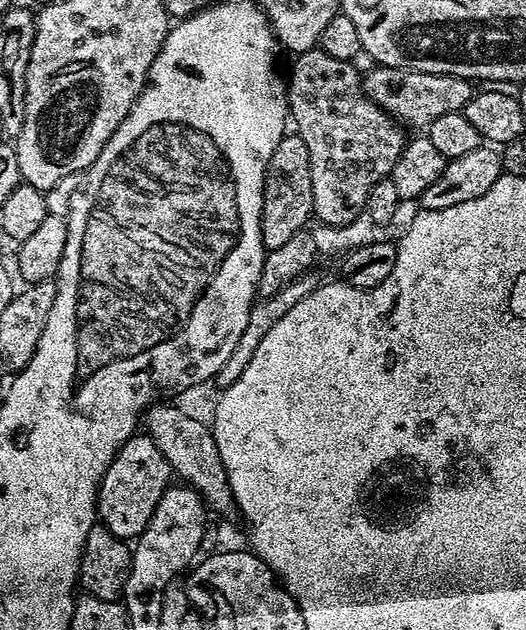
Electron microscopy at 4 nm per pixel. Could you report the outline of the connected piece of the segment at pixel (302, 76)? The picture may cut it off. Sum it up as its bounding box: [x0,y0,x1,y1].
[286,48,405,227]

